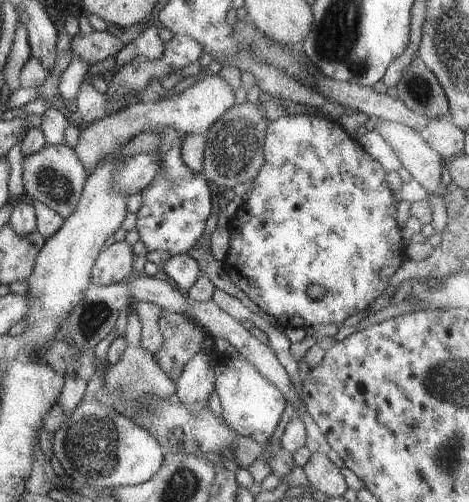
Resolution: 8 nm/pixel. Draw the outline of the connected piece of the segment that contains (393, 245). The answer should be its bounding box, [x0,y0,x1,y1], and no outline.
[223,115,406,329]

